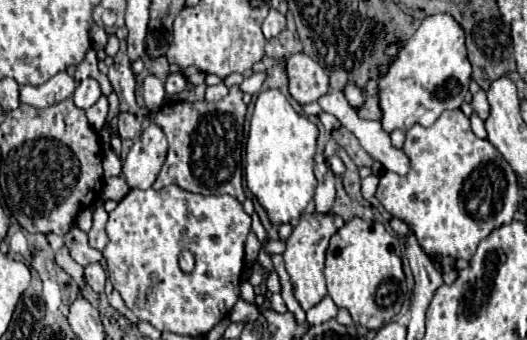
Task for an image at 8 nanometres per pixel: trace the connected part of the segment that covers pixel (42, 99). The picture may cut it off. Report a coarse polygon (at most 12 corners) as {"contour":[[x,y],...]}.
{"contour":[[66,72],[40,86],[22,86],[20,100],[48,108],[74,94]]}

